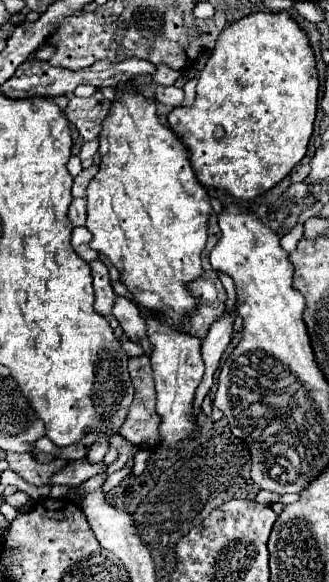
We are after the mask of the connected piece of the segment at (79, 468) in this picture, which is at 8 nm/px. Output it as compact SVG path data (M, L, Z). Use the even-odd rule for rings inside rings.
M76 460L70 462L66 468L62 468L60 472L56 472L50 478L50 484L66 484L70 488L84 484L88 478L96 476L96 474L104 474L106 472L106 464L104 462L88 462L88 460Z

